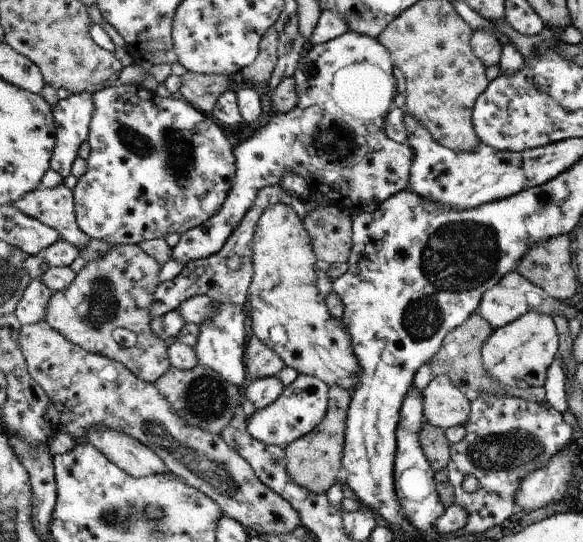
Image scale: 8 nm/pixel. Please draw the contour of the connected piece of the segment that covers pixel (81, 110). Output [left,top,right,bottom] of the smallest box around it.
[51,93,95,178]

